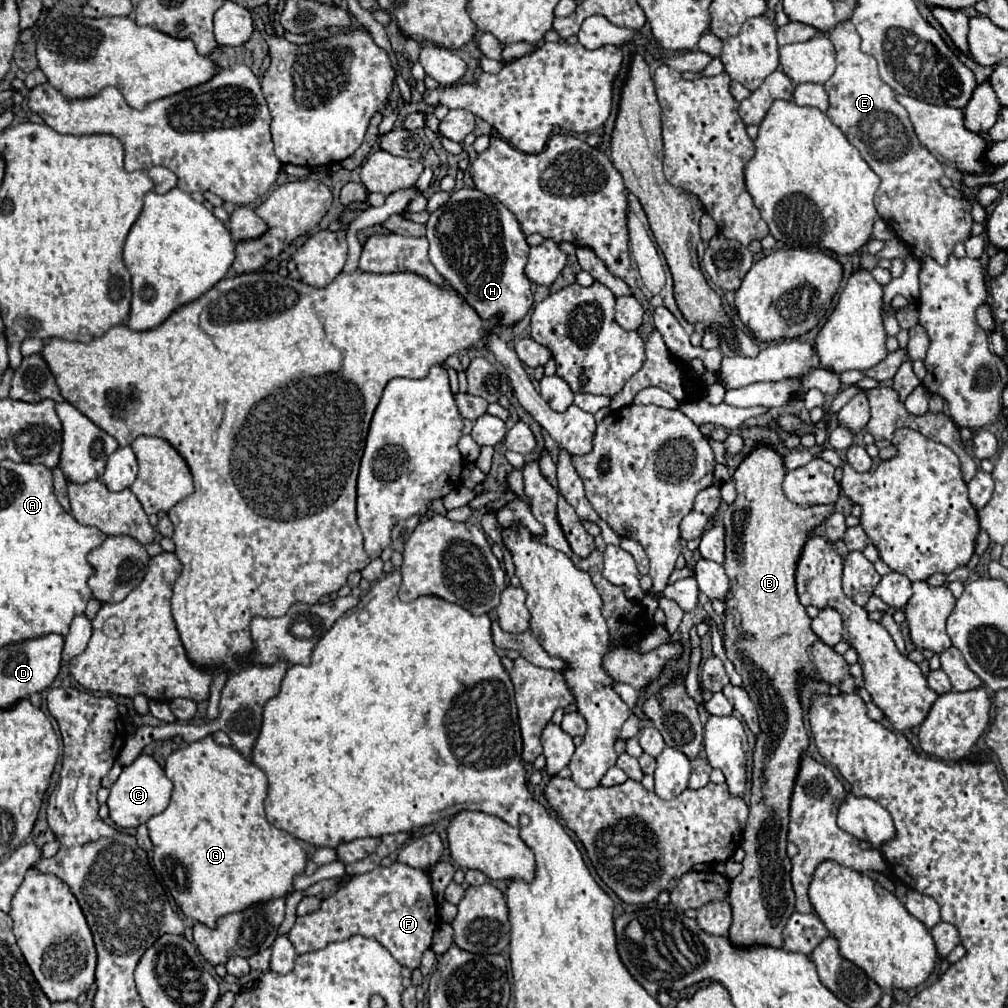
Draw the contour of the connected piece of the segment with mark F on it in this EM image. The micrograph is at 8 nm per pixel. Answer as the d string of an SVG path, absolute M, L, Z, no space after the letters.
M402 862L384 868L378 866L368 874L352 876L336 894L322 900L316 912L298 916L288 940L298 954L308 954L324 948L330 942L346 940L354 934L380 942L402 966L410 970L420 966L420 956L430 948L432 932L438 926L438 910L430 884L430 876Z

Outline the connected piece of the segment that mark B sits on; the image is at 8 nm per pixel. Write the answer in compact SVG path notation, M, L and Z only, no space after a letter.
M756 444L756 448L740 462L734 472L736 500L724 512L726 528L726 574L730 578L730 592L726 596L726 622L724 622L724 648L728 658L734 662L736 672L744 680L744 690L756 704L760 716L760 736L754 746L754 766L752 766L752 794L750 794L750 816L742 832L741 848L744 850L742 874L730 882L730 906L732 906L732 926L728 938L738 948L750 946L772 946L782 948L782 930L794 912L794 890L790 884L790 858L786 856L786 834L788 834L788 808L792 784L796 780L796 768L800 756L808 748L808 734L802 720L802 706L798 702L798 680L802 676L814 676L818 680L841 682L842 693L856 693L858 686L850 676L850 664L842 654L834 652L824 644L810 628L810 618L806 608L800 604L796 594L796 566L806 540L812 530L820 526L832 512L832 504L818 504L802 508L790 502L782 490L782 480L786 476L784 458L768 444Z

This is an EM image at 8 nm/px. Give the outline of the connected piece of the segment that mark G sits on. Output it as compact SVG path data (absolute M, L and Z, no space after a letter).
M206 736L176 750L166 760L164 772L174 784L170 804L146 824L154 844L154 866L172 898L188 918L208 928L216 928L216 922L222 916L292 894L292 882L296 876L304 874L308 856L300 840L266 820L264 798L268 794L268 780L258 766L246 760L232 746L220 746L212 740L212 736Z

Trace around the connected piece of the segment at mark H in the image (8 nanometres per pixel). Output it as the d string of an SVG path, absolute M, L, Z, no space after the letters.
M462 188L452 192L450 200L430 214L426 230L430 262L480 318L498 318L500 326L514 326L528 314L532 284L524 276L524 266L530 246L516 216L504 204L476 188Z

